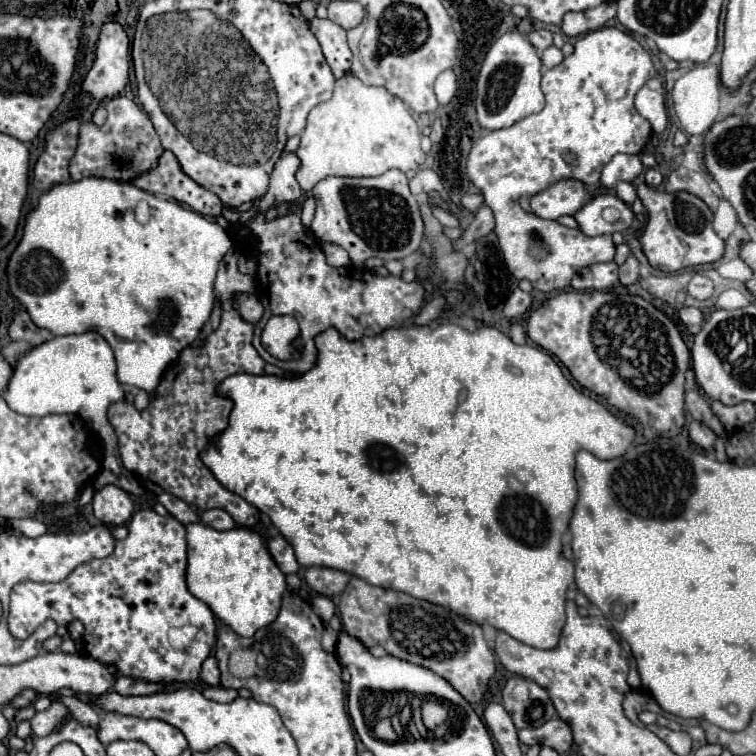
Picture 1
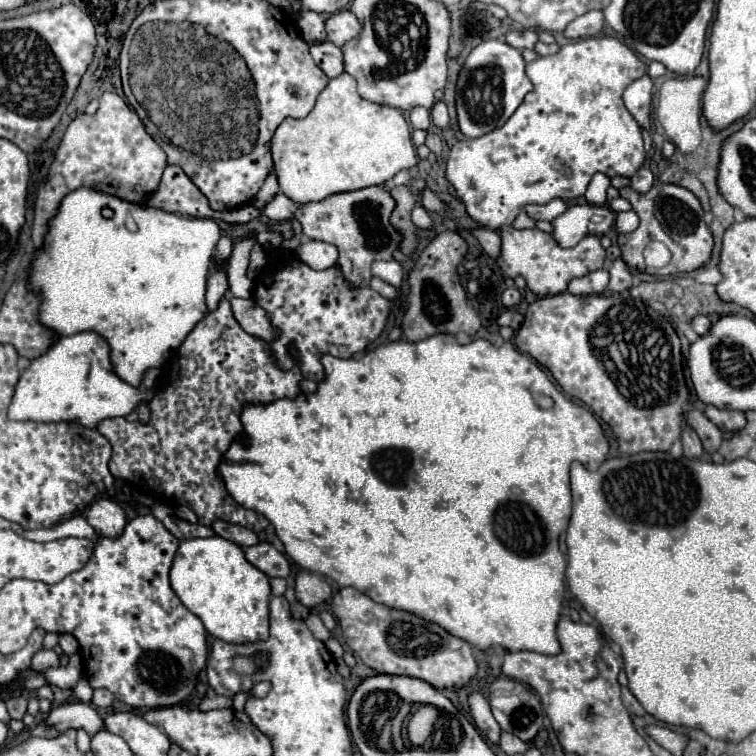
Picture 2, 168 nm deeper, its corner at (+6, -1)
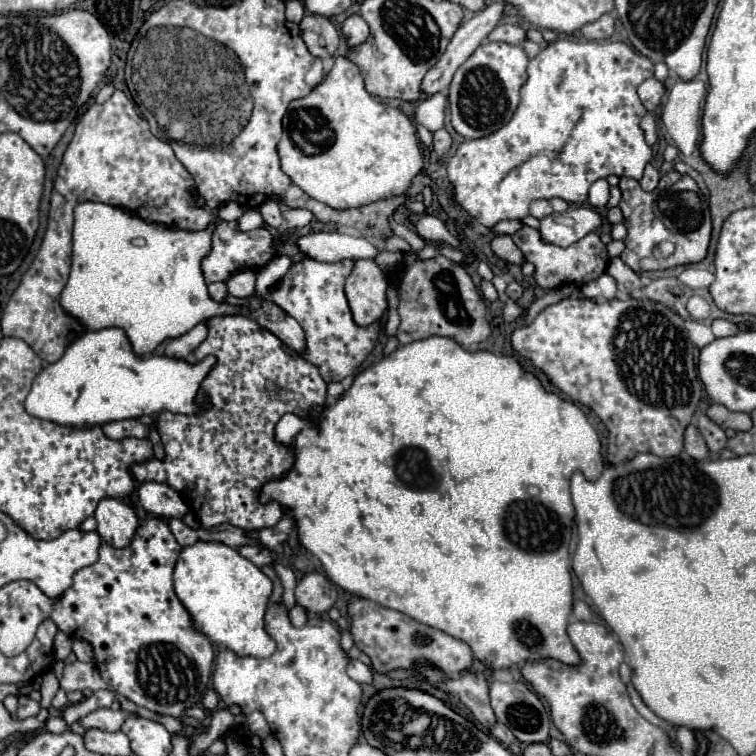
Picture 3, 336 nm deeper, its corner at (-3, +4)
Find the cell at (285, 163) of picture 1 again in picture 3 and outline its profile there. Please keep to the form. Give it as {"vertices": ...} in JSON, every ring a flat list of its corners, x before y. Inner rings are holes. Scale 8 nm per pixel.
{"vertices":[[358,259,352,275,346,279,346,299,354,323,368,327,386,315,386,275,372,259]]}

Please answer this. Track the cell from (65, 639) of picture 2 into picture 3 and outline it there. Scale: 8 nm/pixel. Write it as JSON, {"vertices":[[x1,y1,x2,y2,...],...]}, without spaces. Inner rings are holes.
{"vertices":[[76,639,72,649,74,649,78,661,84,661,84,663,92,663,92,661,94,661,94,651,92,651,90,643,86,643,86,641,82,641,82,639]]}

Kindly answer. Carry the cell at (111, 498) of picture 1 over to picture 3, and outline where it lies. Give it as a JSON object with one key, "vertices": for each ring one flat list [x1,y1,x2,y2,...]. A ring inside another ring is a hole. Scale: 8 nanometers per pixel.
{"vertices":[[102,499,94,511,98,535,112,547,128,547,138,527,136,513,118,499]]}

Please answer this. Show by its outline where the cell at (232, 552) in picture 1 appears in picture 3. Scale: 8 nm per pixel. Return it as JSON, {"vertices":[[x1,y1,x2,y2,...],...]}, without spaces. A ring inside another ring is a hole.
{"vertices":[[198,541,184,547,174,569,174,591,192,617,192,627,212,643,220,643,238,657,270,657,276,643,264,631,264,618,272,581,242,559,236,549,222,543]]}

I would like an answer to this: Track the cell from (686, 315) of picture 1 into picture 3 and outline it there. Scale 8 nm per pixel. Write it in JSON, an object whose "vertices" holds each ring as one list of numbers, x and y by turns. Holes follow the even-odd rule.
{"vertices":[[716,319,712,323,712,333,716,337,730,337,730,335,736,335,738,333,738,327,730,321,724,321,724,319]]}

